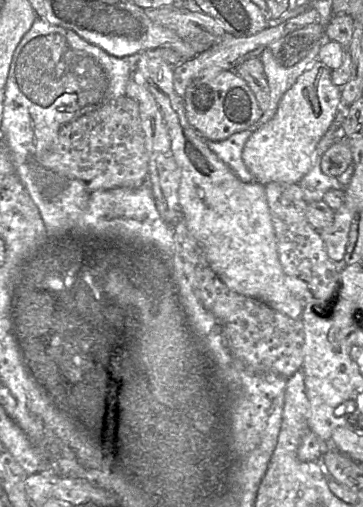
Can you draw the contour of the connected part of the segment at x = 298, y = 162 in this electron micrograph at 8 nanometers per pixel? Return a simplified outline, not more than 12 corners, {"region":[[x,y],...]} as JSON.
{"region":[[315,61],[249,136],[257,182],[298,183],[341,87]]}

